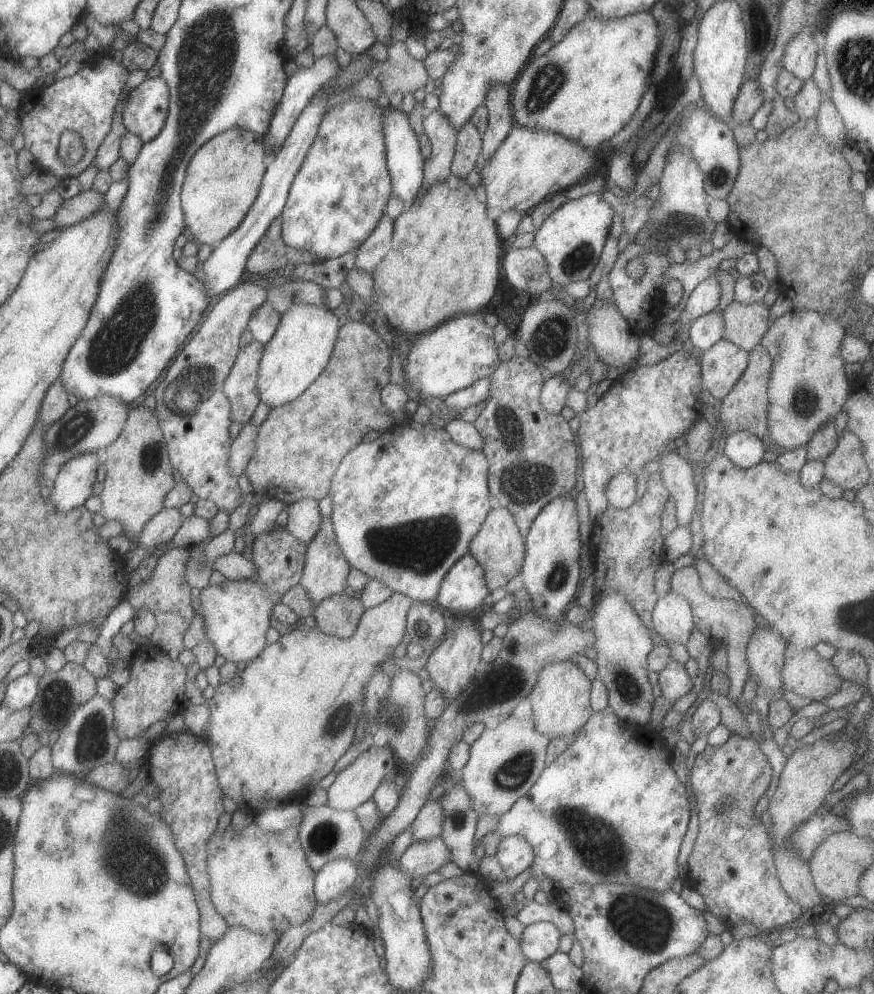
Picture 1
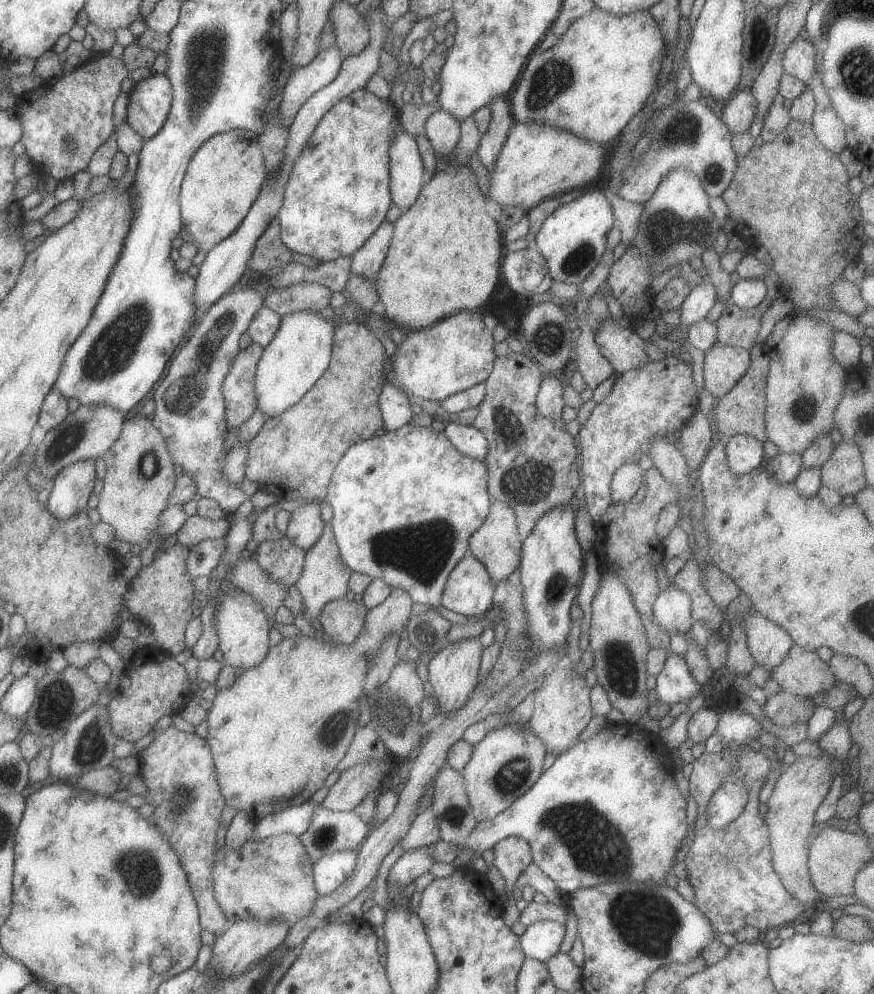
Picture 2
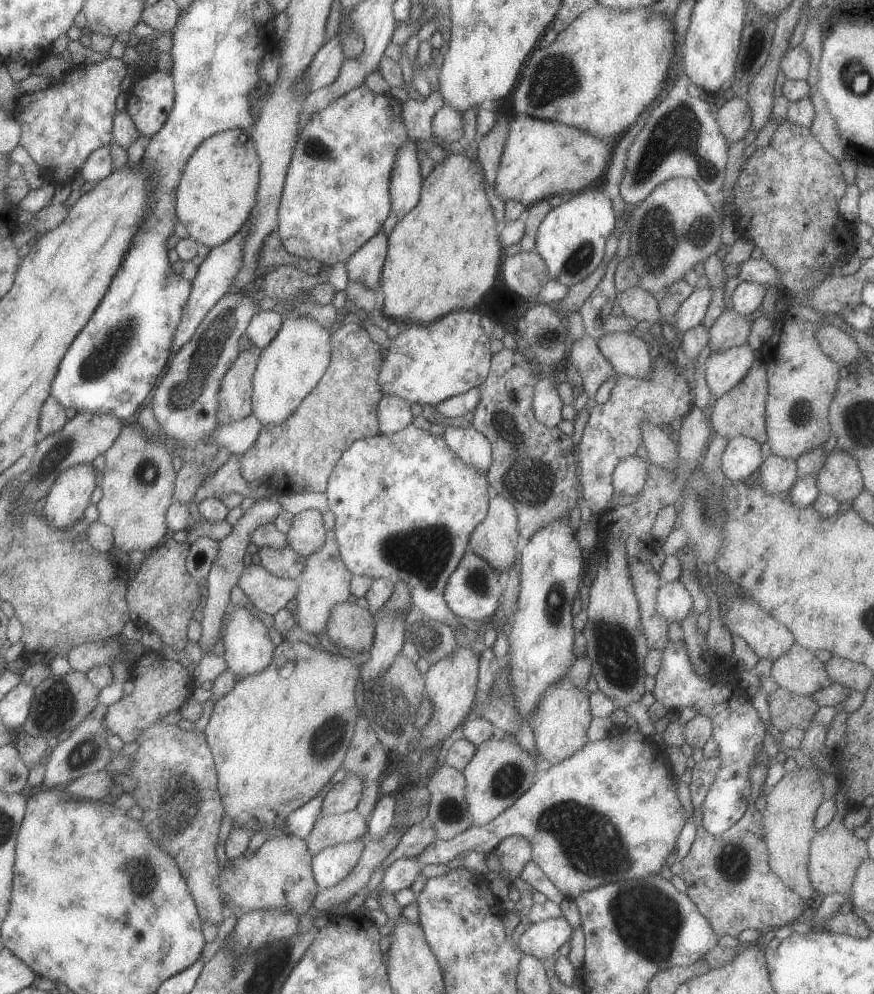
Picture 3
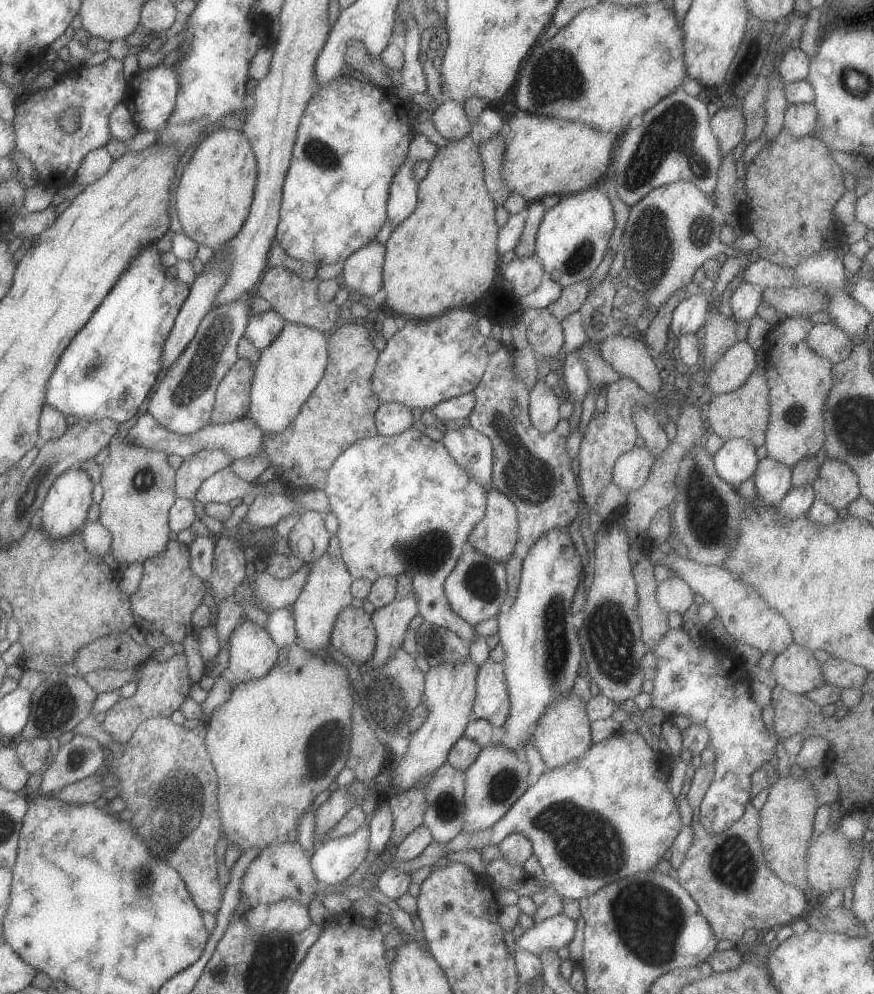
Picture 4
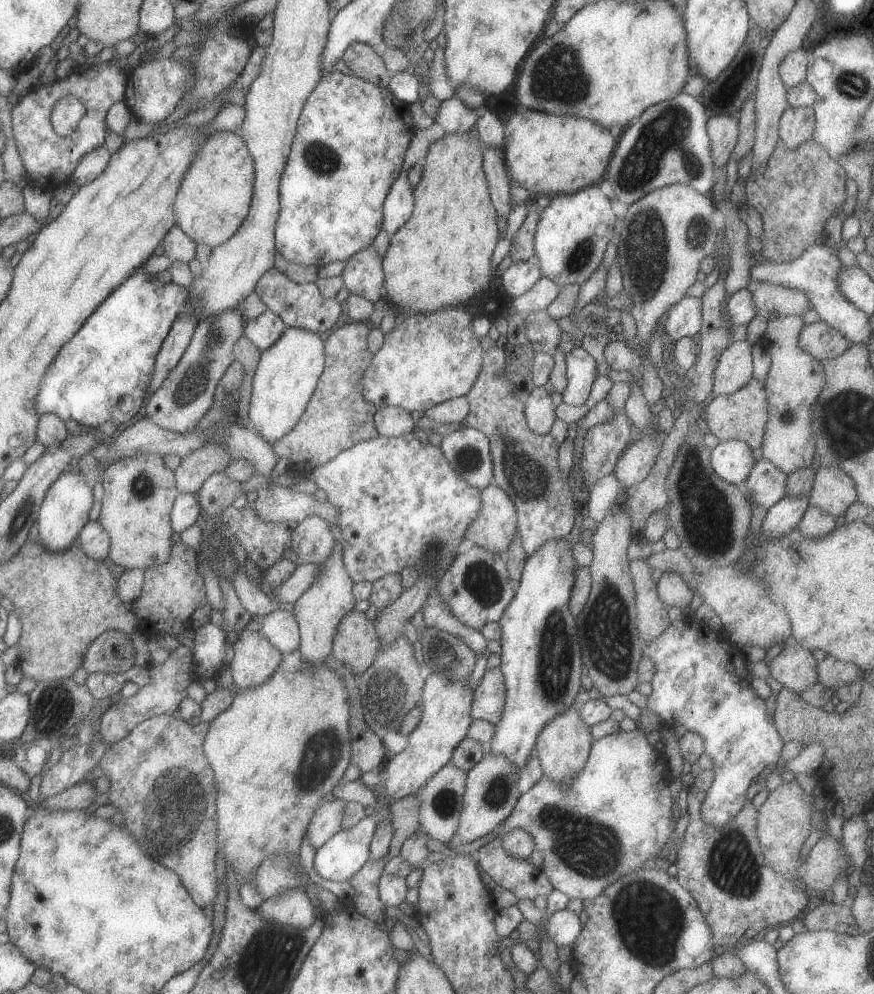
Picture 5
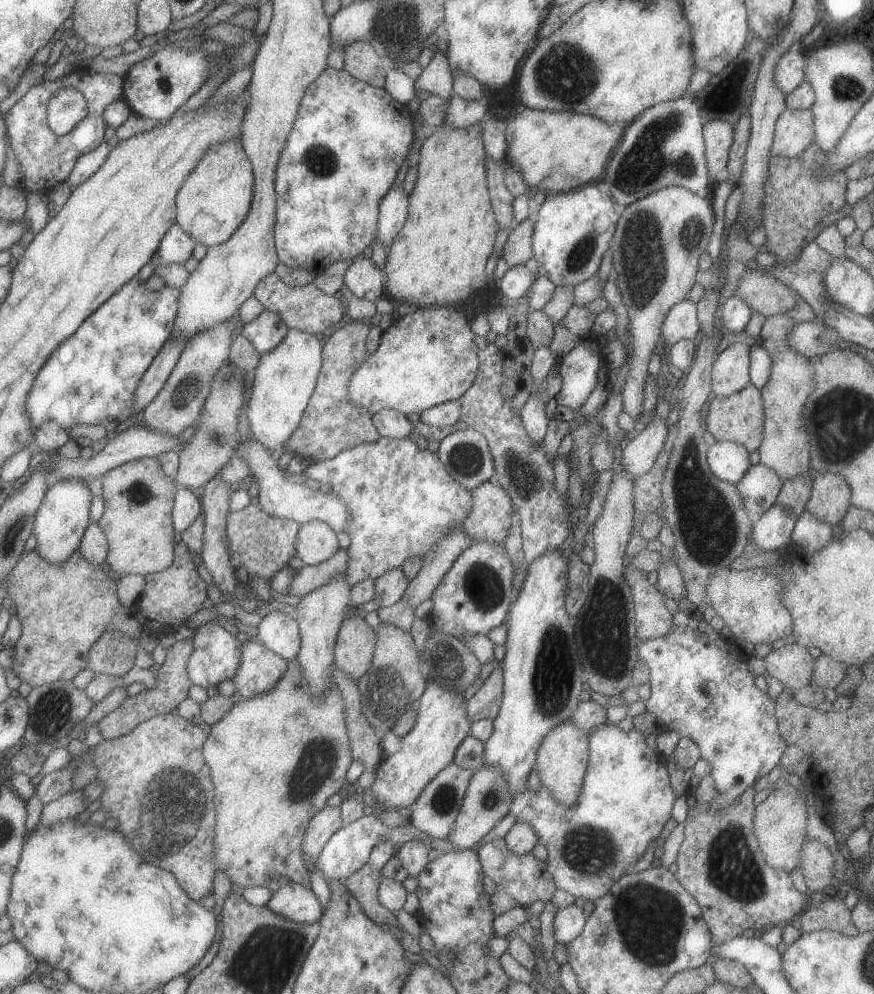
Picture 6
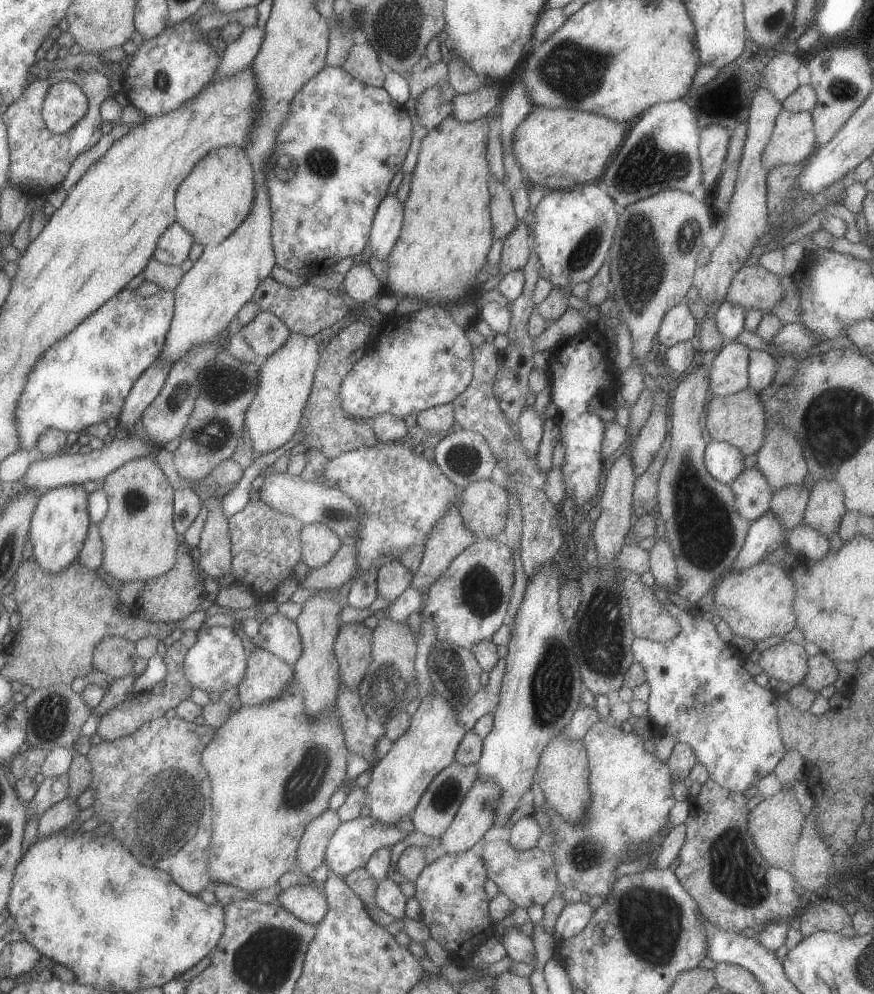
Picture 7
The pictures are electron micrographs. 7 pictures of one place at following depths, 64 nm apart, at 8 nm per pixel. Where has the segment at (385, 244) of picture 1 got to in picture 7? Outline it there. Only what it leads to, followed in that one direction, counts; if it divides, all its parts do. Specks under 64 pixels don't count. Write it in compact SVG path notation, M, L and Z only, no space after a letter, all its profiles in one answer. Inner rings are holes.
M365 261L357 262L345 273L342 284L346 292L346 298L350 302L364 304L373 301L379 296L384 279L378 279L376 274L370 269L370 265Z

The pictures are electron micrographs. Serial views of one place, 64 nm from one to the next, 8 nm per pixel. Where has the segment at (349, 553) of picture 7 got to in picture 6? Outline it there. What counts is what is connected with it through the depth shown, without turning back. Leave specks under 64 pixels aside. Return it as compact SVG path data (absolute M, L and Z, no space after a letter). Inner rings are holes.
M339 548L337 553L323 563L317 565L304 565L297 571L288 593L303 597L312 589L329 581L334 575L340 573L345 576L347 569L347 550Z

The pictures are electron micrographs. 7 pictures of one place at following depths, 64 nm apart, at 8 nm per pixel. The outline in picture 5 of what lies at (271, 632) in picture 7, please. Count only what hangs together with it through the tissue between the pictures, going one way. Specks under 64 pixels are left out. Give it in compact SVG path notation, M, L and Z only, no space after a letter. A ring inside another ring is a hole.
M273 610L259 619L259 630L282 654L299 648L300 631L296 617L290 611Z

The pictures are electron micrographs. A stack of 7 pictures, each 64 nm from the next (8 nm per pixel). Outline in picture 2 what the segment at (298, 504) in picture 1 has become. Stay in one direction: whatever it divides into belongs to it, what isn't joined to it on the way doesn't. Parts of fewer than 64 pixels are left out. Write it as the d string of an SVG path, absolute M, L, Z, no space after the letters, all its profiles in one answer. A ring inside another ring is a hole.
M314 501L304 503L290 513L286 536L305 552L321 537L325 522L321 517L321 506Z

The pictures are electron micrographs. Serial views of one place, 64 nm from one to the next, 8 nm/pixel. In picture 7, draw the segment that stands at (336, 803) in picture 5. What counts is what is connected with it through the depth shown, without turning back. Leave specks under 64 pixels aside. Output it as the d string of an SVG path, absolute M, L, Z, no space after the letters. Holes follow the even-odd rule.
M328 808L306 827L298 850L297 861L301 874L310 874L325 861L325 852L332 835L342 824L338 811Z

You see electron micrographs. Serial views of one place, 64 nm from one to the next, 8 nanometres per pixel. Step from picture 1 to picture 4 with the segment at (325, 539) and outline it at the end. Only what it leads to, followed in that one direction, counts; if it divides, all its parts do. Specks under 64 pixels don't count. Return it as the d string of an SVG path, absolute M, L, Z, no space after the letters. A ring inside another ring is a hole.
M331 535L328 550L309 563L309 573L298 598L293 602L293 615L296 621L297 638L305 649L319 652L330 643L330 635L337 614L351 604L354 596L351 591L353 578L344 564L339 538Z

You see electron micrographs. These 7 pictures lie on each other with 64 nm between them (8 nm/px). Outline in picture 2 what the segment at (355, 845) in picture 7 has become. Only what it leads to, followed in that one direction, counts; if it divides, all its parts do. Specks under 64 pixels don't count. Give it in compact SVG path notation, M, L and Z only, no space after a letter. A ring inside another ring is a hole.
M358 850L338 851L323 856L314 863L315 887L319 896L335 891L352 876L357 863L357 854Z

